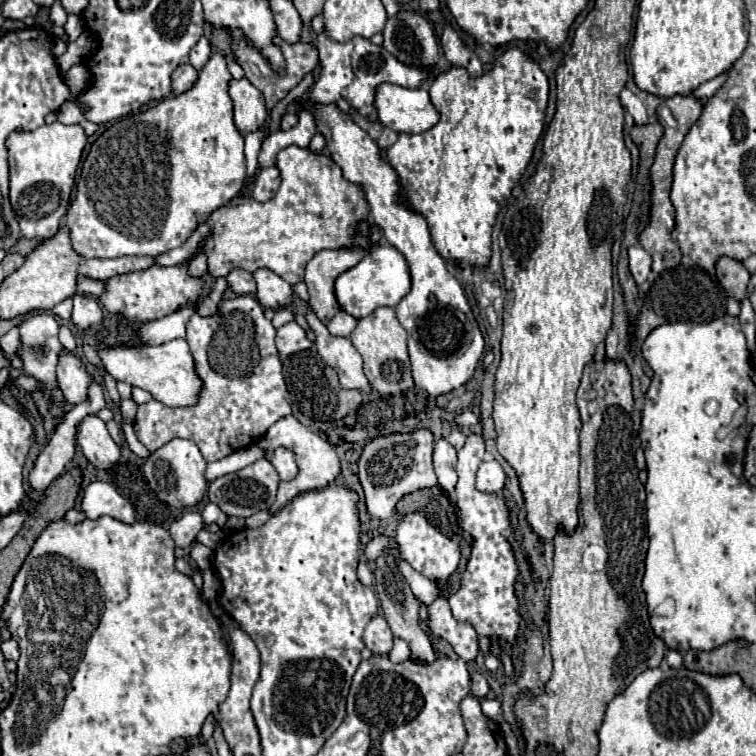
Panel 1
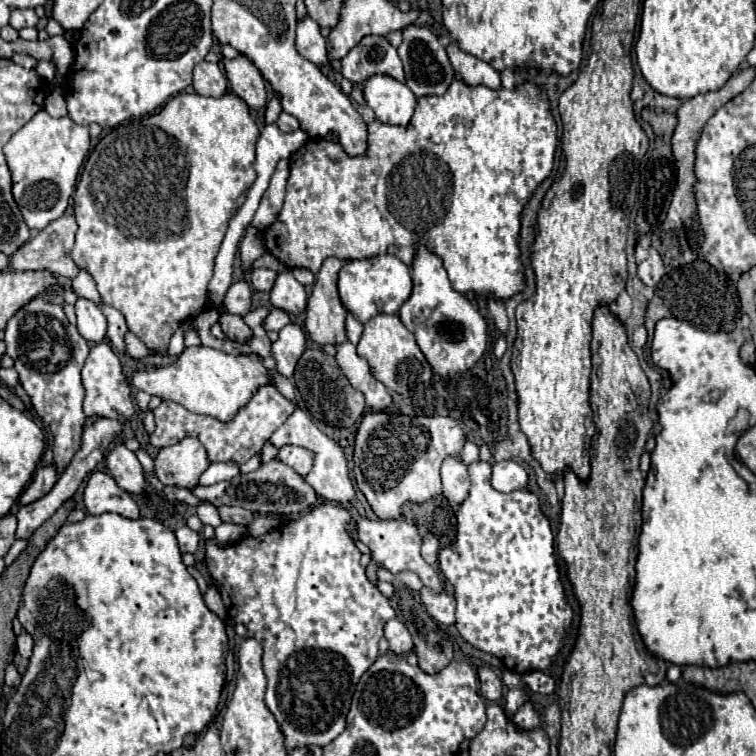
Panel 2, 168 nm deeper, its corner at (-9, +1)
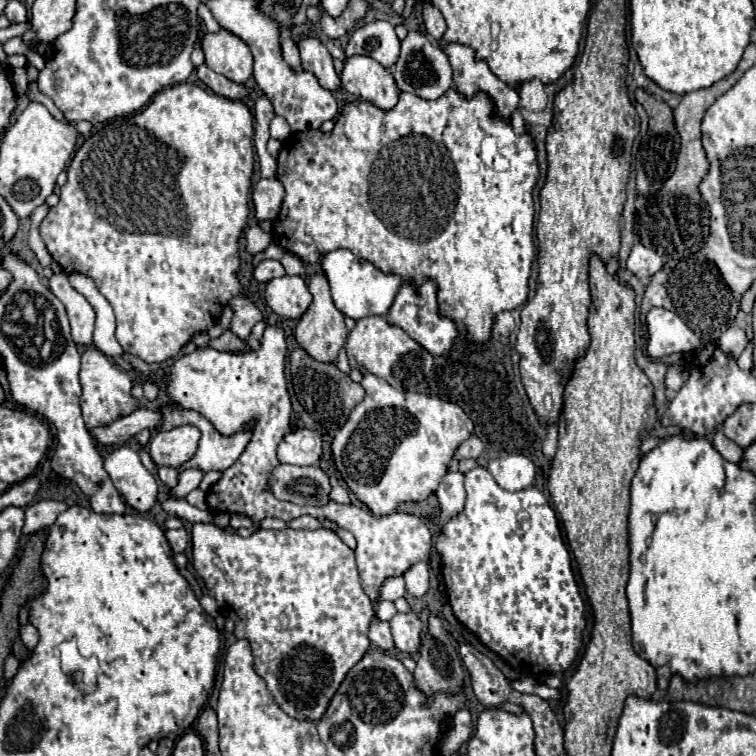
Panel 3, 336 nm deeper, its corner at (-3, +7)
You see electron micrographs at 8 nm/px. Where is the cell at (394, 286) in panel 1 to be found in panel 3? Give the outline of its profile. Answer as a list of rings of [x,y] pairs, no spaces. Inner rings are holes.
[[[336,249],[336,251],[326,253],[322,259],[322,269],[324,269],[324,275],[328,277],[334,305],[344,315],[348,315],[356,321],[370,317],[370,315],[386,315],[394,301],[396,291],[402,285],[402,277],[398,277],[394,273],[382,273],[372,263],[358,259],[348,249]]]

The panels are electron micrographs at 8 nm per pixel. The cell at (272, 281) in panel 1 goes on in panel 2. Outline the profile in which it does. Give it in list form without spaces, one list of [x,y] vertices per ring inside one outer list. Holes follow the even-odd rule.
[[[282,271],[270,291],[270,303],[286,313],[302,313],[308,303],[308,295],[304,291],[304,285],[294,279],[290,271]]]

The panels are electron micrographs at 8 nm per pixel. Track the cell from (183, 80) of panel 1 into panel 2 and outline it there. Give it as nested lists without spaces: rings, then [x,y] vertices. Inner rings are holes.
[[[202,61],[194,67],[194,91],[206,97],[222,97],[226,95],[228,83],[222,71],[218,71],[218,63]]]

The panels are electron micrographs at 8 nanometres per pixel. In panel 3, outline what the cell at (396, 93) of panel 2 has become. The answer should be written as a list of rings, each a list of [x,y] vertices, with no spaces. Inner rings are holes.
[[[372,57],[346,59],[342,71],[342,87],[382,111],[394,109],[400,97],[400,89],[392,73]]]

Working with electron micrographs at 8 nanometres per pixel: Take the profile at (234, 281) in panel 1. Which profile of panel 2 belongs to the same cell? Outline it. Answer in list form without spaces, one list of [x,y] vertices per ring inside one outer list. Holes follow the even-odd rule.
[[[252,269],[250,273],[250,283],[256,291],[270,291],[272,285],[274,285],[274,279],[276,279],[276,271],[272,269]]]

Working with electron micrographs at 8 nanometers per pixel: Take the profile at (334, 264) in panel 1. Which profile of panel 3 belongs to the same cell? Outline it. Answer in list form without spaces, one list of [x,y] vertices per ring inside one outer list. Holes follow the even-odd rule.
[[[314,273],[310,275],[310,283],[308,289],[314,297],[314,301],[310,303],[310,307],[306,309],[306,313],[300,317],[298,327],[296,327],[296,341],[300,343],[302,349],[308,351],[308,355],[312,355],[316,361],[336,361],[340,347],[346,343],[348,337],[348,329],[344,325],[344,315],[334,307],[332,297],[330,297],[330,289],[328,289],[328,279],[324,273]]]

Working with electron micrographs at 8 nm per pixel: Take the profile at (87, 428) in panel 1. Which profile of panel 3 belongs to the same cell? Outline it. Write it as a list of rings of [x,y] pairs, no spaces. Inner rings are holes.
[[[128,445],[114,447],[104,459],[104,469],[108,471],[114,487],[126,499],[126,503],[140,513],[148,511],[156,503],[156,477],[144,469],[136,449]]]

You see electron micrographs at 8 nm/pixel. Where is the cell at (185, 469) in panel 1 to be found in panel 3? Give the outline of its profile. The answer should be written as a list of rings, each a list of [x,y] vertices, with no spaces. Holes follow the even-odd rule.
[[[182,425],[172,431],[160,431],[150,439],[150,457],[152,461],[162,467],[174,467],[180,469],[184,463],[188,463],[196,449],[198,449],[200,431],[192,425]]]

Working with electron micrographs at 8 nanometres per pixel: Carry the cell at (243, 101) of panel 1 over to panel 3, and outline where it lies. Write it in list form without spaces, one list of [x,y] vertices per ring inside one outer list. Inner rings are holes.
[[[224,29],[216,35],[206,33],[202,37],[202,49],[206,55],[206,65],[212,71],[240,85],[244,85],[252,77],[254,57],[250,53],[250,47],[240,37]]]

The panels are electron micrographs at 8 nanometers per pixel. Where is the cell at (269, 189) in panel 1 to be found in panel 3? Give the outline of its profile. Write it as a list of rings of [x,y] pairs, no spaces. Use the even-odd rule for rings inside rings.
[[[276,177],[260,179],[252,187],[252,203],[254,215],[258,221],[274,221],[278,217],[280,205],[284,199],[284,187]]]

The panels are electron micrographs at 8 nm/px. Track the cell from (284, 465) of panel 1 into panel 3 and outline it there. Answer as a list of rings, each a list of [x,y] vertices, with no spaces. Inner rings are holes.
[[[298,429],[296,433],[288,433],[280,445],[278,445],[278,459],[280,463],[290,463],[290,465],[316,465],[316,461],[322,455],[322,437],[318,431],[310,429]]]

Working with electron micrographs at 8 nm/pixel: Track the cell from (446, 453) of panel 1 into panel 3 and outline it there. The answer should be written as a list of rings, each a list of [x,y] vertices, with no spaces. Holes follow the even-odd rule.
[[[448,471],[444,479],[440,481],[440,487],[436,491],[440,507],[446,515],[456,515],[466,501],[464,491],[464,475],[460,471]]]

